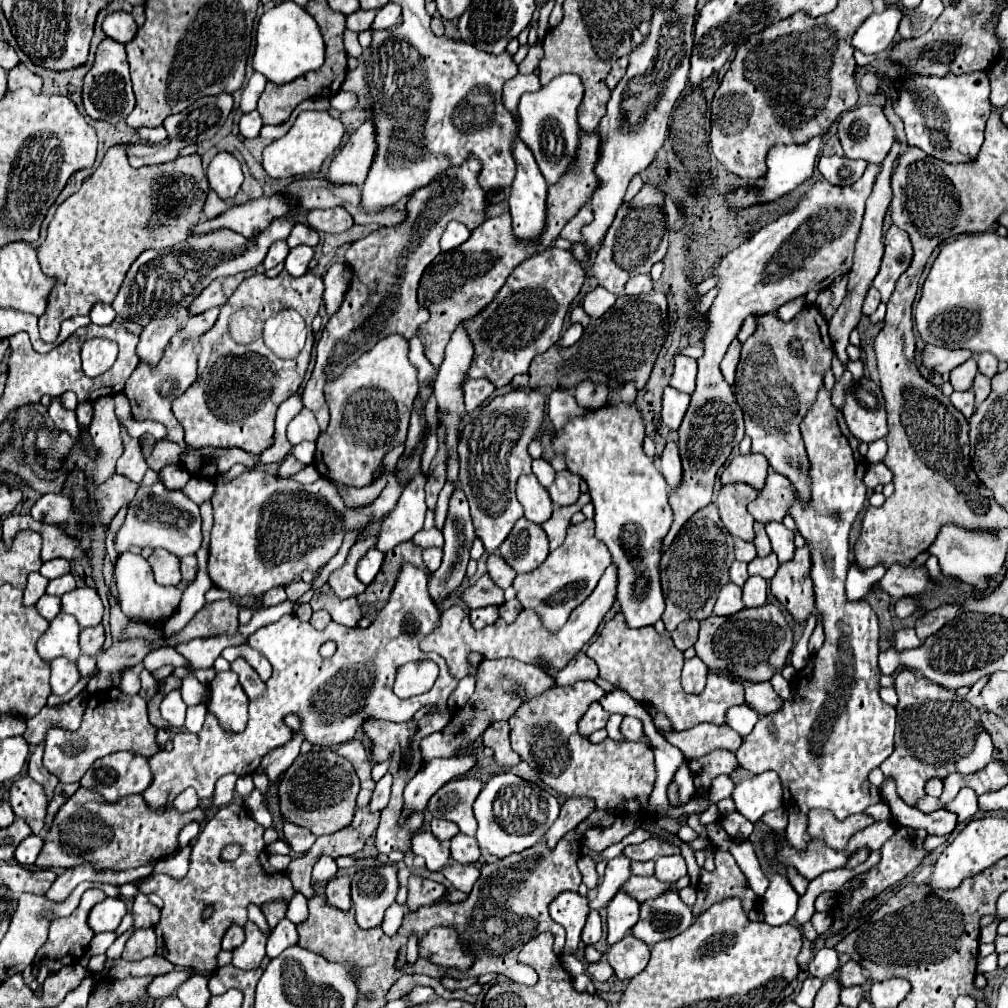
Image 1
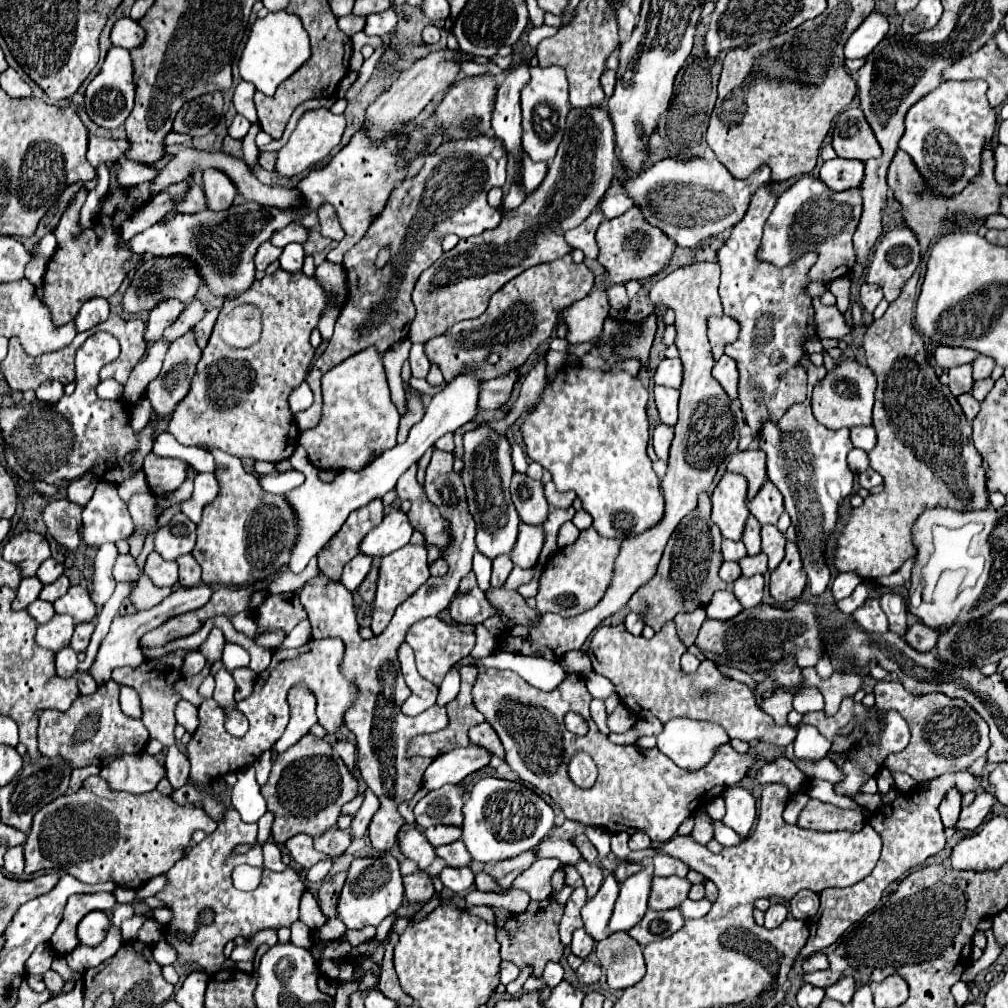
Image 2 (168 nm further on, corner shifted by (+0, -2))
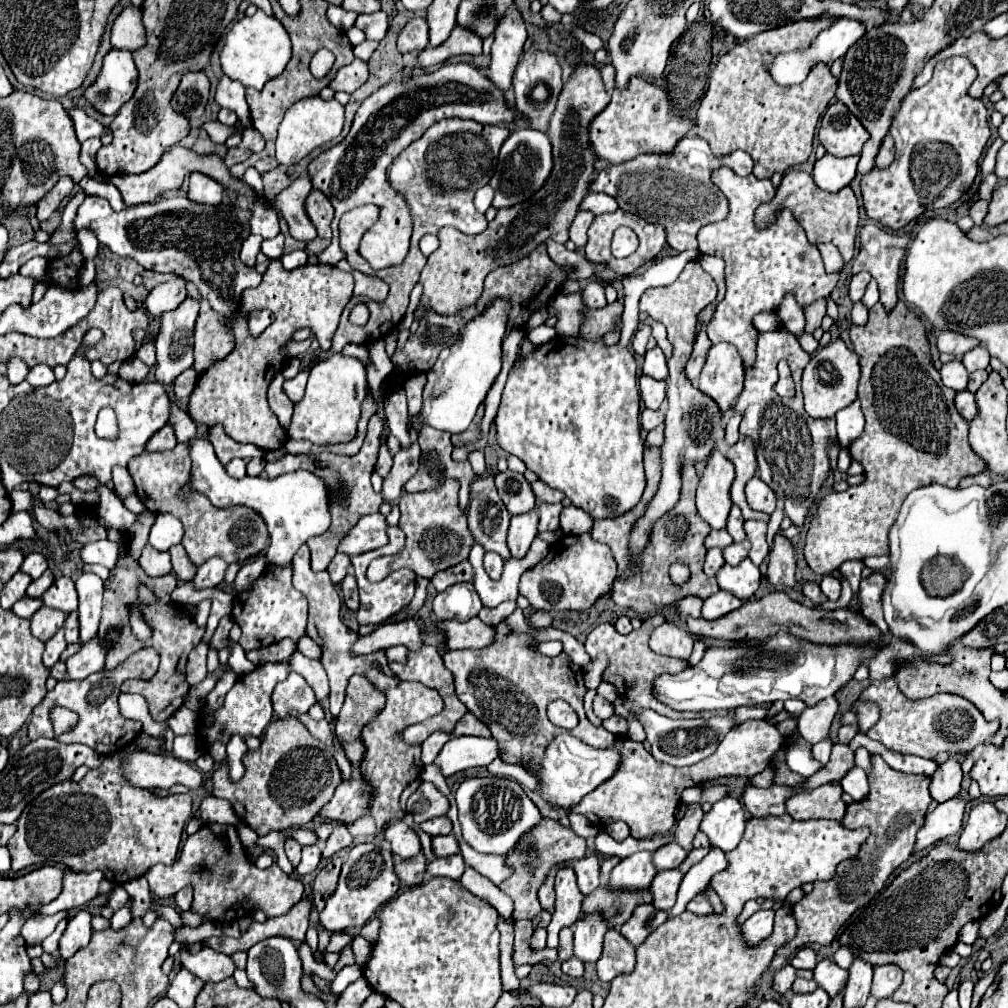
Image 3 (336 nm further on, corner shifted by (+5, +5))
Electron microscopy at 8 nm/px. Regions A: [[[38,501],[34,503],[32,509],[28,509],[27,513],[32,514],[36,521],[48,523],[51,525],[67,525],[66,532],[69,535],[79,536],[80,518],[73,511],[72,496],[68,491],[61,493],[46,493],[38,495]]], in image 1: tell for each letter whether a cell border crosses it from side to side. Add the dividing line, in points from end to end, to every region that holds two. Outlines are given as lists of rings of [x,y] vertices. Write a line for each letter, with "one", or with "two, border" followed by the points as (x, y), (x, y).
A: one

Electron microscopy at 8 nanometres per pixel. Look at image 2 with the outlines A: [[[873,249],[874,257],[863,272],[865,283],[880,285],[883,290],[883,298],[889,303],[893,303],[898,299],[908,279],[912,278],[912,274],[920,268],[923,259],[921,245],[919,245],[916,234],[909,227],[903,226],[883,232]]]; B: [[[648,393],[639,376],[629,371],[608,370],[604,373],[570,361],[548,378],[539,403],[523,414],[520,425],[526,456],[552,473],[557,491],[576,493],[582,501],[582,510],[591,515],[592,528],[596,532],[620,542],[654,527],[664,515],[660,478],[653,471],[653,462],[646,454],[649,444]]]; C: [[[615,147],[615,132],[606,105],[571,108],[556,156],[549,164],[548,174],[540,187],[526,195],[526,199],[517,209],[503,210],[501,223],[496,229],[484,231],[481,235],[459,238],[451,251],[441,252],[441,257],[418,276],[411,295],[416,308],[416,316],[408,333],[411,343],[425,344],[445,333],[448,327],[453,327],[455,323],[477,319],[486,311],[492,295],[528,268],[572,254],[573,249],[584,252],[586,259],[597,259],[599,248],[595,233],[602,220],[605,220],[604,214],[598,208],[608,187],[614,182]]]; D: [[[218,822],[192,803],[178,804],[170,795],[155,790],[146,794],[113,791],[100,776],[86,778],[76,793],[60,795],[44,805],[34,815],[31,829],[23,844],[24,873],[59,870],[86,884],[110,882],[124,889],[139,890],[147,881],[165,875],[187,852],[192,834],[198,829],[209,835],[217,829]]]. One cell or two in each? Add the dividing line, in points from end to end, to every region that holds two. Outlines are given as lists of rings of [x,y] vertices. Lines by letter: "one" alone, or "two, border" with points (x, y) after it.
A: one
B: one
C: two, border (597, 209), (580, 224), (569, 228), (564, 233), (564, 239), (573, 248)
D: one

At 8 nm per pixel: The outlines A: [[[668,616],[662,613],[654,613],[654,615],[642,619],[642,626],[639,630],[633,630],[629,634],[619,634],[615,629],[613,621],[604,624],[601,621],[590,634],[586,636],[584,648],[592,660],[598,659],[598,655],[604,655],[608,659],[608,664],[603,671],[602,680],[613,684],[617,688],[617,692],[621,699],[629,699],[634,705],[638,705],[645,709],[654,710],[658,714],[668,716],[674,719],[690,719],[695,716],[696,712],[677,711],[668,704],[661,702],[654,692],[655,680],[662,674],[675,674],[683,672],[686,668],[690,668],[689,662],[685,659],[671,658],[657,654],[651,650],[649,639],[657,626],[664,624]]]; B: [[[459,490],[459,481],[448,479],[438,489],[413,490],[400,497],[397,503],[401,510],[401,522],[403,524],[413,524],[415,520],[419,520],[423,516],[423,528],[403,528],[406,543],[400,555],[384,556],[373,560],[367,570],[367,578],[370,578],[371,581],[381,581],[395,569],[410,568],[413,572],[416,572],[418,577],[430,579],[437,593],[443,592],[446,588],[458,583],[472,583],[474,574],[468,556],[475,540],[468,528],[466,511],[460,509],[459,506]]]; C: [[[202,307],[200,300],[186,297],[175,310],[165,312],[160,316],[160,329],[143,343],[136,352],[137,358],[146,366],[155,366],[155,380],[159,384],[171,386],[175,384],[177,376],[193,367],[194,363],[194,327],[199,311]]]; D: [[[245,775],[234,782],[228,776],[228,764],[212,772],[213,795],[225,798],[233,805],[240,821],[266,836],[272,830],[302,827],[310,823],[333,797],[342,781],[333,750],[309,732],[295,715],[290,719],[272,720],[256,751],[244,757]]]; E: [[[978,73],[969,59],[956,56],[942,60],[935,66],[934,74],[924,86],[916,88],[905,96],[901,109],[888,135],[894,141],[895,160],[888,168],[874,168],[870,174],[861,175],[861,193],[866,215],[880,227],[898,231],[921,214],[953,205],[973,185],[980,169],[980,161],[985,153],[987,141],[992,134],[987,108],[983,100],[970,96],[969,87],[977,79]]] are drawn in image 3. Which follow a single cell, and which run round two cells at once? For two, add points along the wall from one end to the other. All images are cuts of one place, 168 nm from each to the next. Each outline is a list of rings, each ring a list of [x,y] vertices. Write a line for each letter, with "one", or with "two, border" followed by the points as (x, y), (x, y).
A: one
B: two, border (467, 559), (465, 558), (455, 565), (443, 568), (429, 578)
C: two, border (158, 334), (155, 341), (156, 363)
D: one
E: one

